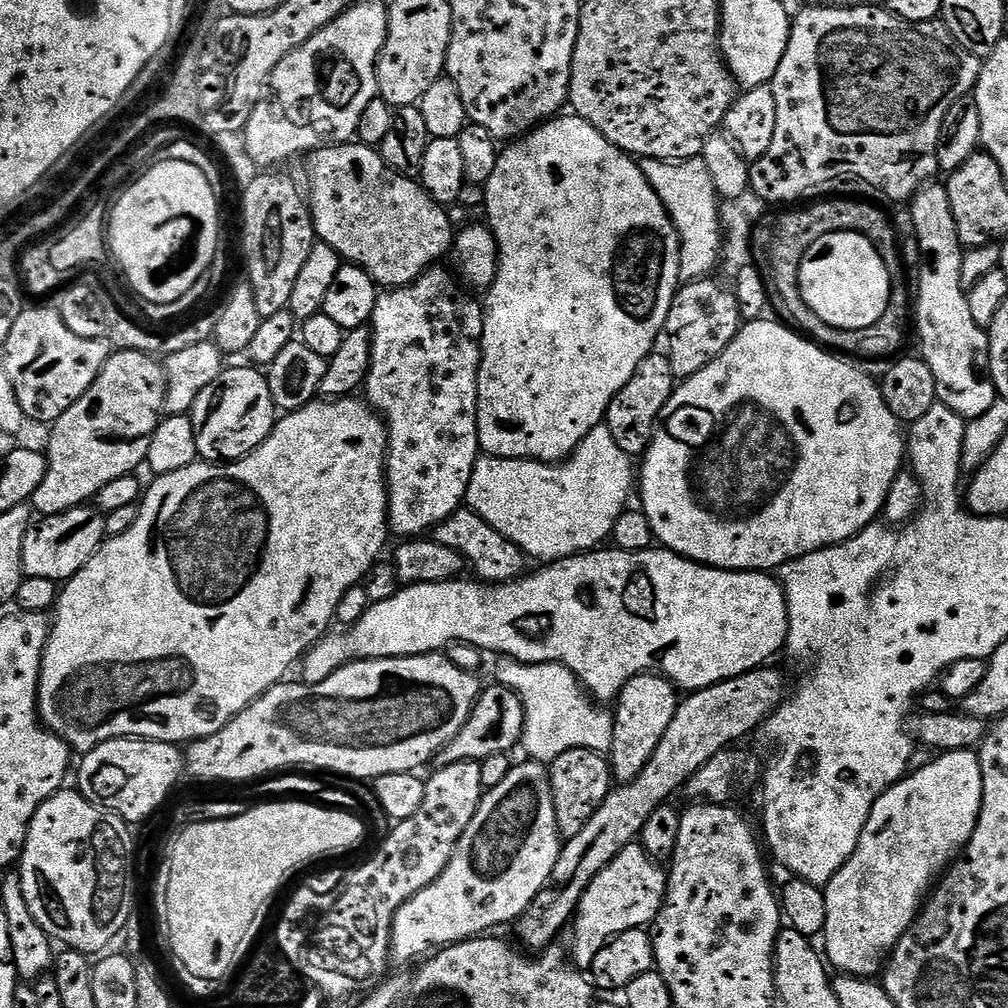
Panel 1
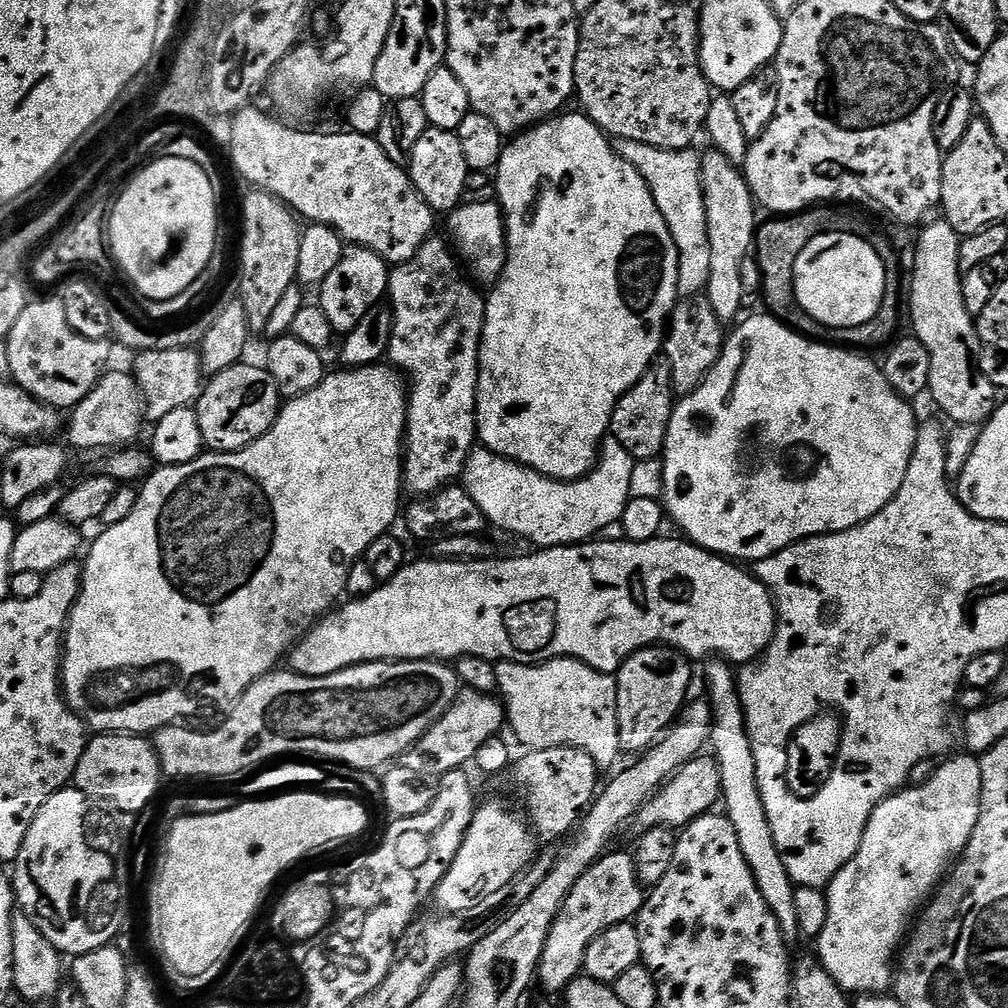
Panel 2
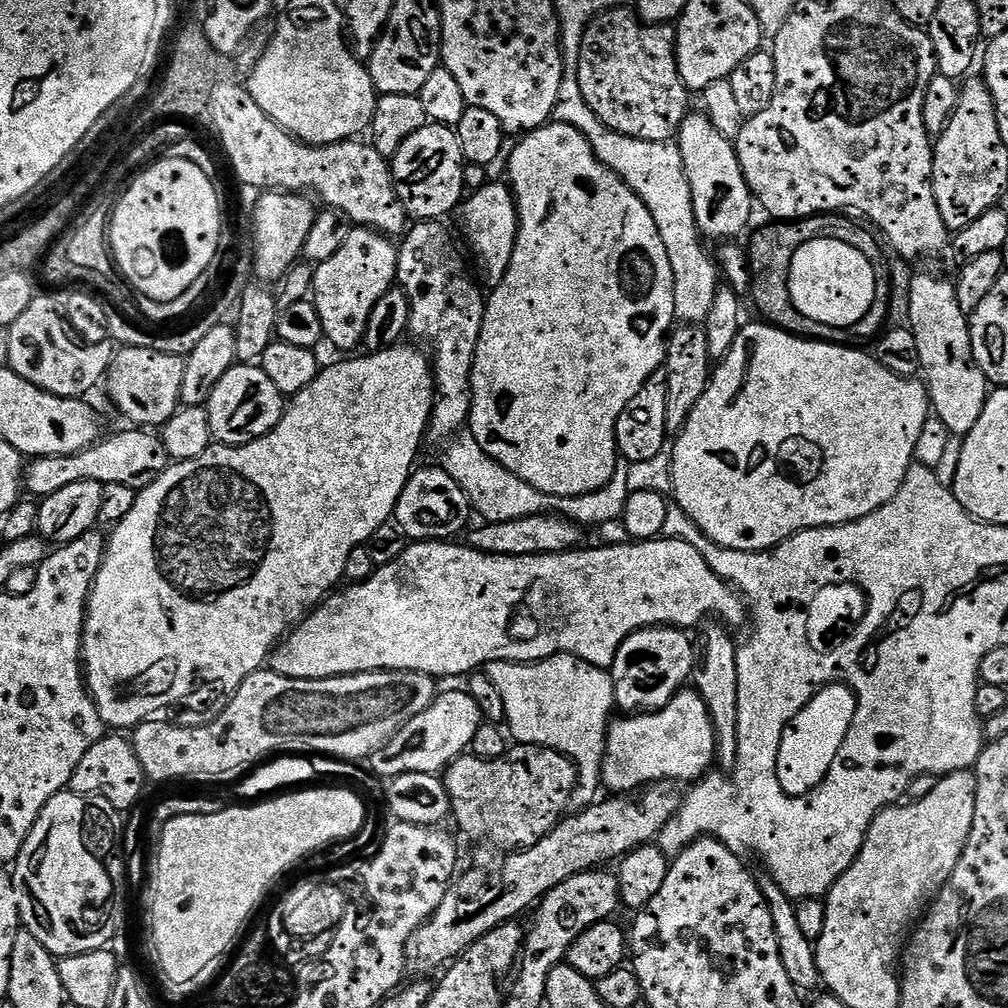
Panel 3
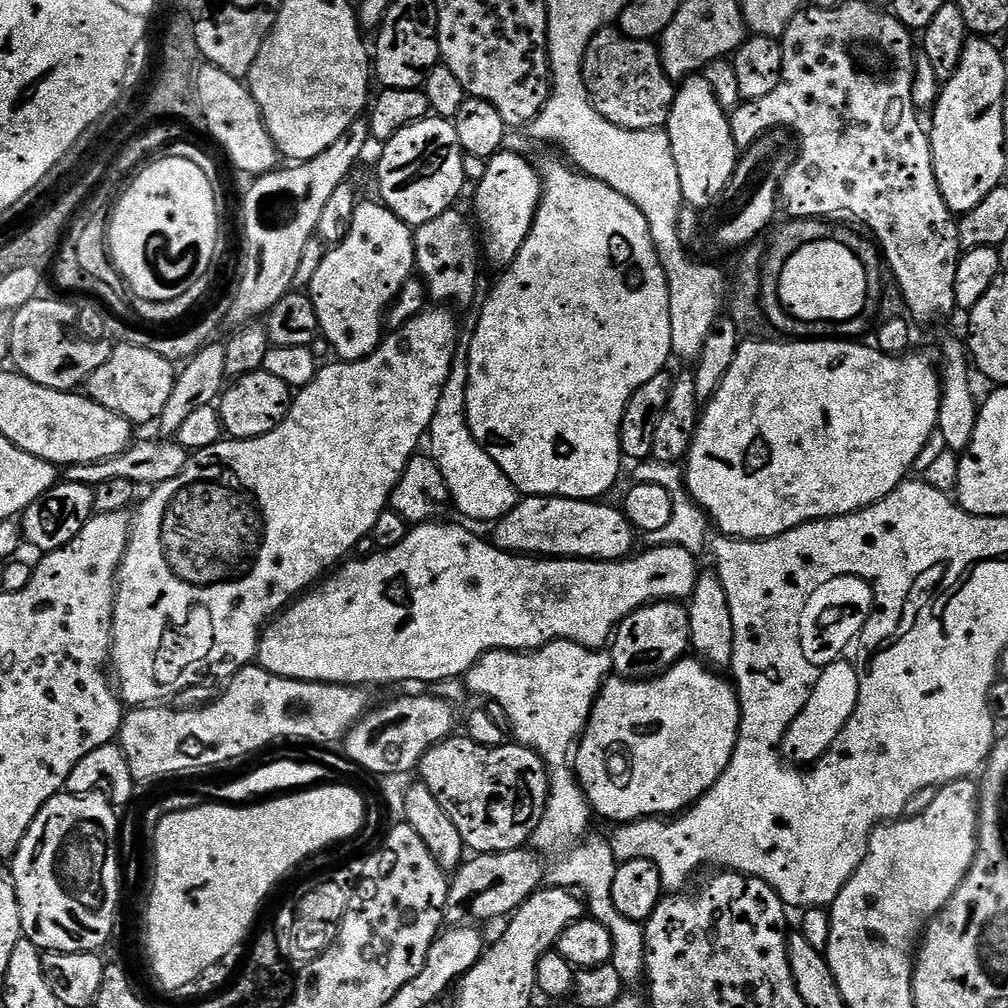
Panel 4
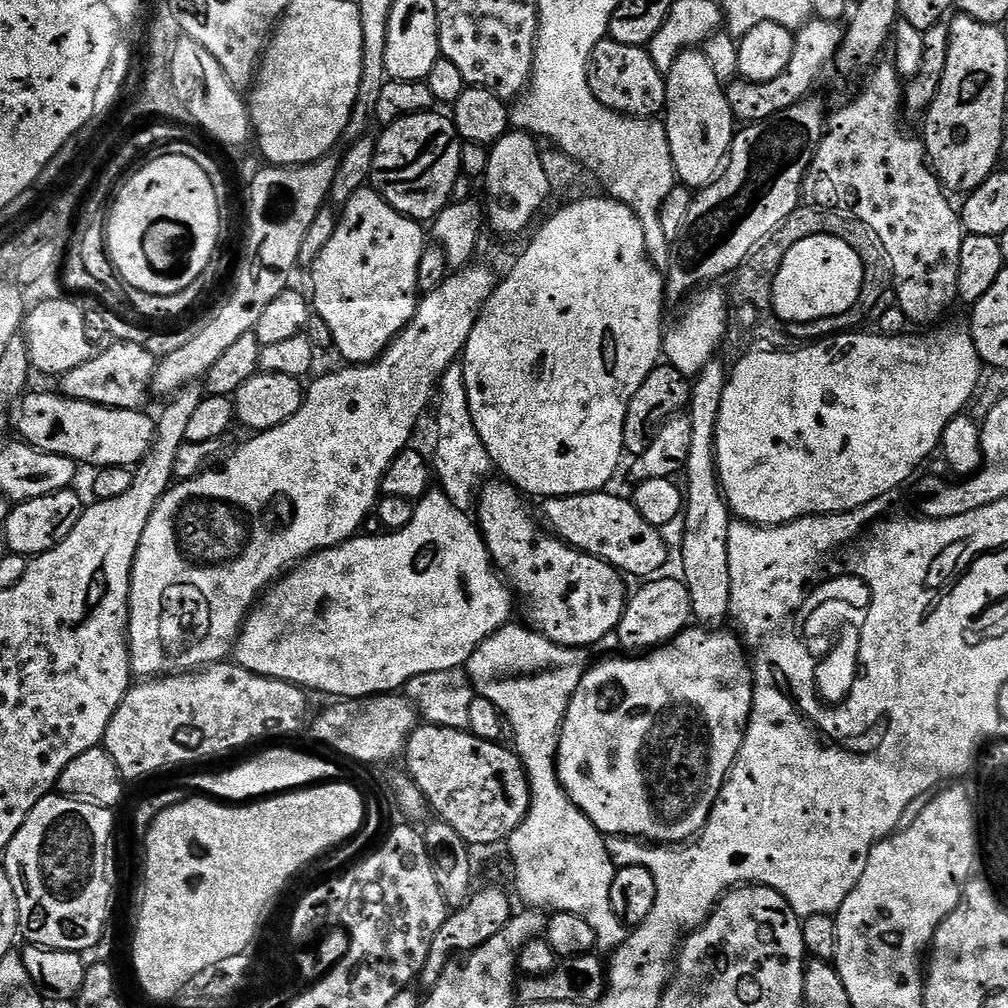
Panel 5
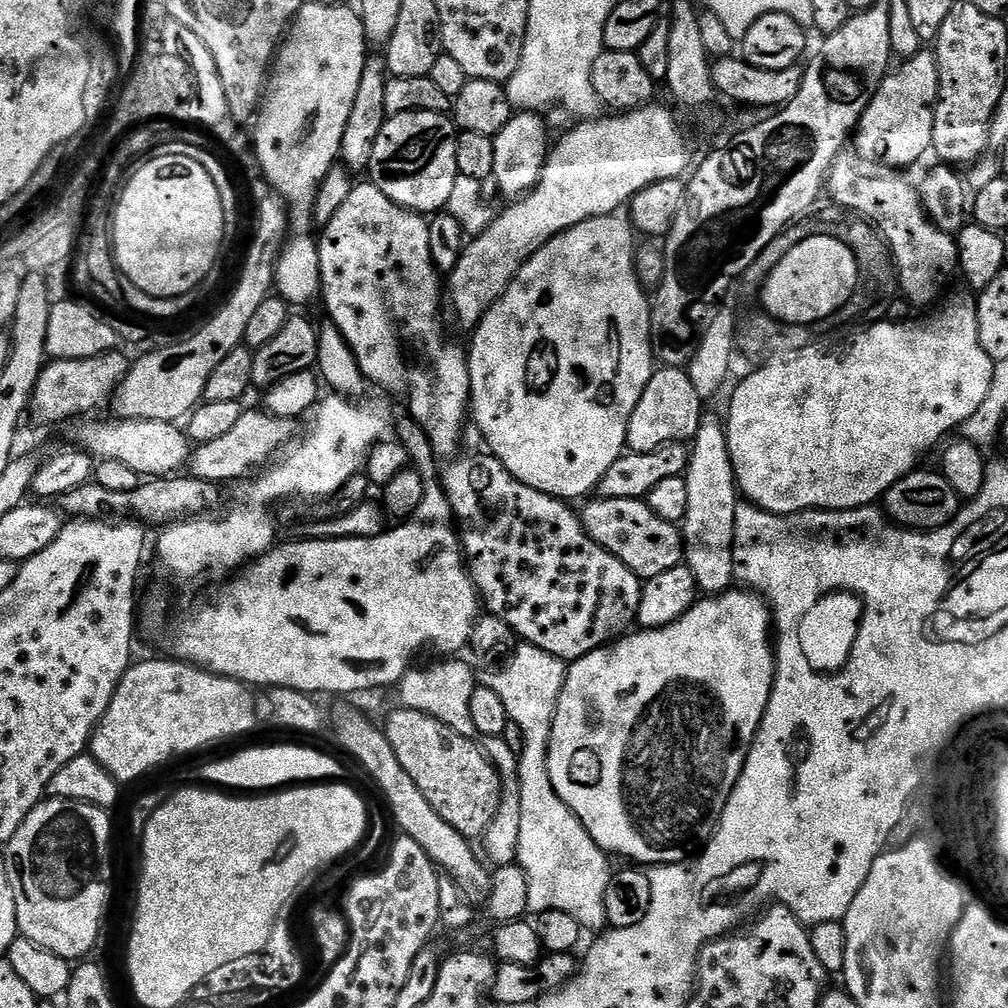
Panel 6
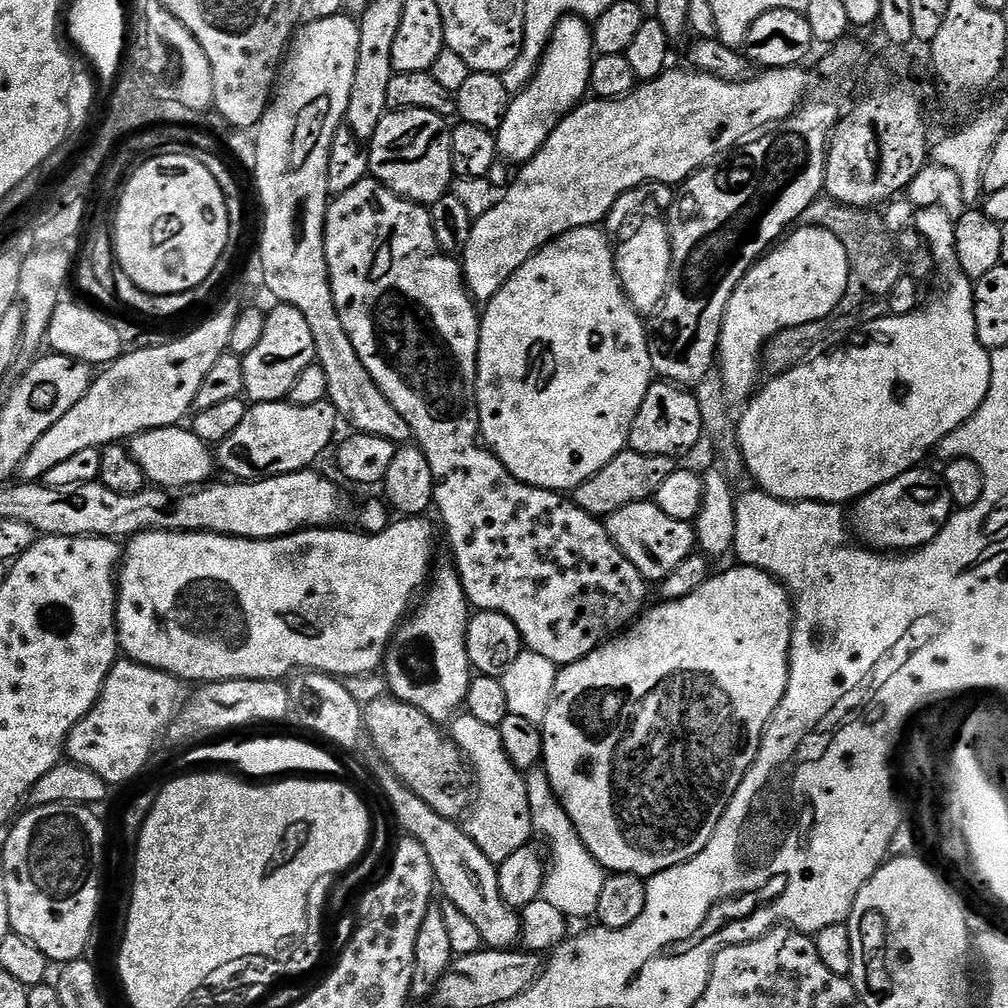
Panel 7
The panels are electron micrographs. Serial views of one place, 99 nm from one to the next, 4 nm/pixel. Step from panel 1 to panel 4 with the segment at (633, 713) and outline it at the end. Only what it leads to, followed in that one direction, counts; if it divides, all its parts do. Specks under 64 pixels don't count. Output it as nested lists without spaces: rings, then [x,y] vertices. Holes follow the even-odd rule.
[[[655,600],[631,612],[616,627],[610,641],[612,667],[615,675],[625,680],[651,680],[685,659],[689,655],[691,642],[687,607],[675,600]]]

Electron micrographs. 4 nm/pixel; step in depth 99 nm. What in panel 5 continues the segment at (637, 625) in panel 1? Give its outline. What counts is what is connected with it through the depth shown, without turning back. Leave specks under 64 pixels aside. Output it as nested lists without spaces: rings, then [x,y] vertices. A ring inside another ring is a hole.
[[[429,490],[428,493],[420,497],[418,503],[414,507],[414,518],[410,522],[410,526],[388,530],[383,534],[380,534],[384,536],[364,535],[365,534],[357,534],[353,536],[352,539],[347,540],[345,544],[340,544],[337,548],[327,548],[321,552],[316,552],[313,556],[303,560],[301,564],[296,565],[295,568],[285,572],[271,588],[267,589],[267,591],[261,595],[252,611],[244,618],[244,627],[240,629],[240,638],[234,645],[235,663],[240,664],[246,670],[250,670],[259,676],[269,676],[275,680],[285,680],[291,684],[298,684],[301,688],[311,690],[313,693],[315,693],[314,691],[325,692],[326,695],[332,696],[328,698],[363,698],[365,696],[379,696],[381,694],[396,694],[399,693],[412,678],[417,678],[420,674],[434,674],[435,671],[454,671],[456,669],[463,669],[465,665],[467,665],[470,654],[474,654],[476,647],[478,647],[486,638],[493,636],[497,630],[507,625],[509,621],[513,619],[511,618],[512,600],[514,601],[513,593],[510,591],[509,585],[506,583],[504,577],[496,571],[496,565],[492,562],[492,555],[488,553],[488,547],[486,546],[486,542],[484,541],[479,527],[477,527],[473,517],[469,515],[465,509],[454,506],[454,502],[450,502],[450,498],[443,490]]]

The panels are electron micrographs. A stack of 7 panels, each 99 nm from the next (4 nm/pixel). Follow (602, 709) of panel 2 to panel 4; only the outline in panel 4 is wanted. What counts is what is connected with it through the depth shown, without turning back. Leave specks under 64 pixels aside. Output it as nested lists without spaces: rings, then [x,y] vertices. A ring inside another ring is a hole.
[[[555,640],[534,652],[485,652],[484,656],[478,658],[478,662],[466,673],[466,687],[472,696],[473,694],[485,696],[485,701],[492,701],[502,706],[509,718],[511,735],[515,743],[533,748],[544,759],[544,765],[548,768],[548,801],[546,810],[542,814],[542,822],[538,822],[538,830],[534,830],[532,835],[531,847],[541,857],[553,856],[554,858],[552,864],[550,862],[546,868],[547,883],[554,888],[566,888],[582,894],[591,919],[602,922],[602,926],[610,930],[610,938],[614,940],[611,964],[614,970],[618,970],[618,978],[622,978],[624,985],[630,986],[639,976],[641,979],[646,970],[644,924],[618,914],[618,906],[612,904],[612,887],[617,866],[614,850],[610,850],[607,839],[584,840],[588,836],[588,827],[591,826],[592,820],[594,821],[594,813],[574,771],[574,749],[584,735],[584,728],[588,725],[596,695],[613,672],[611,651],[587,648],[575,644],[573,640]]]

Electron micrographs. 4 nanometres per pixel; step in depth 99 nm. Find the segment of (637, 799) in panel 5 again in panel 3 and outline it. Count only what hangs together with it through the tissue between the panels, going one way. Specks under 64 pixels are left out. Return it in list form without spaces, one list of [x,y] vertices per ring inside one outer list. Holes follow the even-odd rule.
[[[685,686],[664,708],[656,712],[624,714],[613,719],[608,725],[608,741],[602,762],[603,787],[612,794],[632,794],[649,784],[657,782],[680,782],[676,780],[699,781],[709,775],[711,764],[717,763],[716,728],[706,702],[695,687]]]

